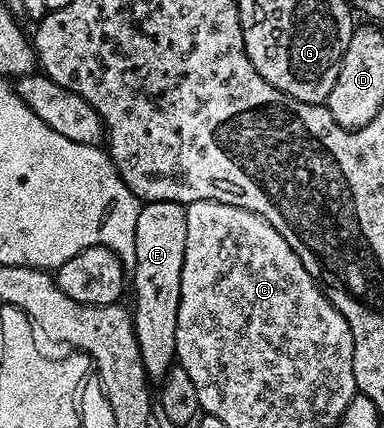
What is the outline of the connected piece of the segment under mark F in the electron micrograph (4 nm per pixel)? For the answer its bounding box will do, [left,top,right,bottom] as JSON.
[131,201,187,379]

